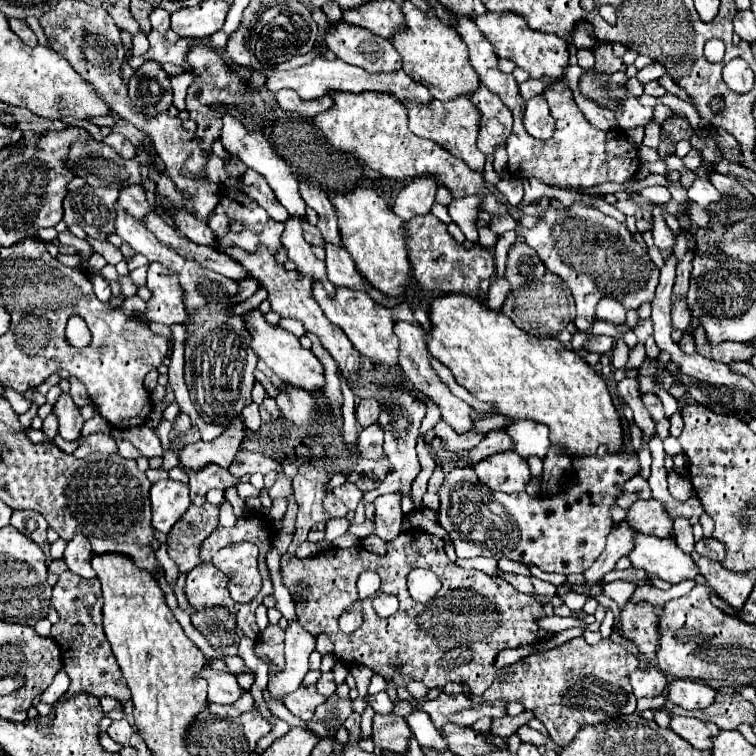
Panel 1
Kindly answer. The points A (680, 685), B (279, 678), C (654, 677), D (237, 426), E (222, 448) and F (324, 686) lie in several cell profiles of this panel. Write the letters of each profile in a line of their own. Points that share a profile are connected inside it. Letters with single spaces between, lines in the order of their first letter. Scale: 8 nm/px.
A
B
C
D E
F

